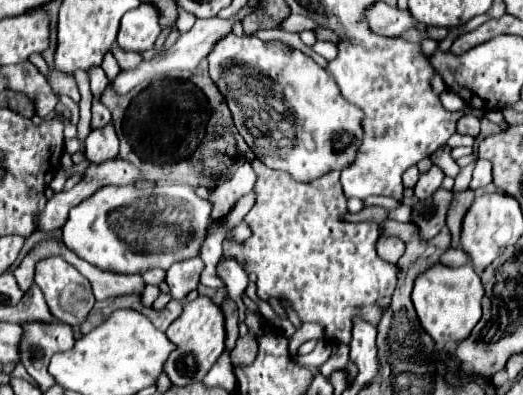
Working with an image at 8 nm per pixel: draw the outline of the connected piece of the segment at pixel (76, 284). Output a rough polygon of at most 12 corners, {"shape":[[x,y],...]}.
{"shape":[[61,256],[35,264],[35,284],[59,322],[79,326],[91,284]]}

